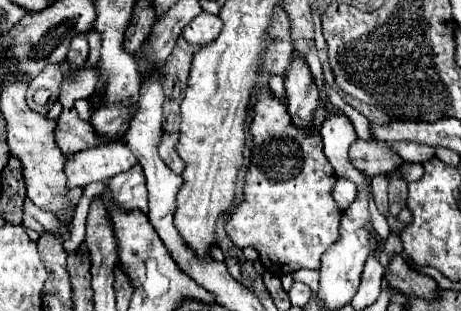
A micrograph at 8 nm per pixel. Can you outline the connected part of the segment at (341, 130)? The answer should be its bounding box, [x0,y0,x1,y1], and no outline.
[320,115,366,183]

